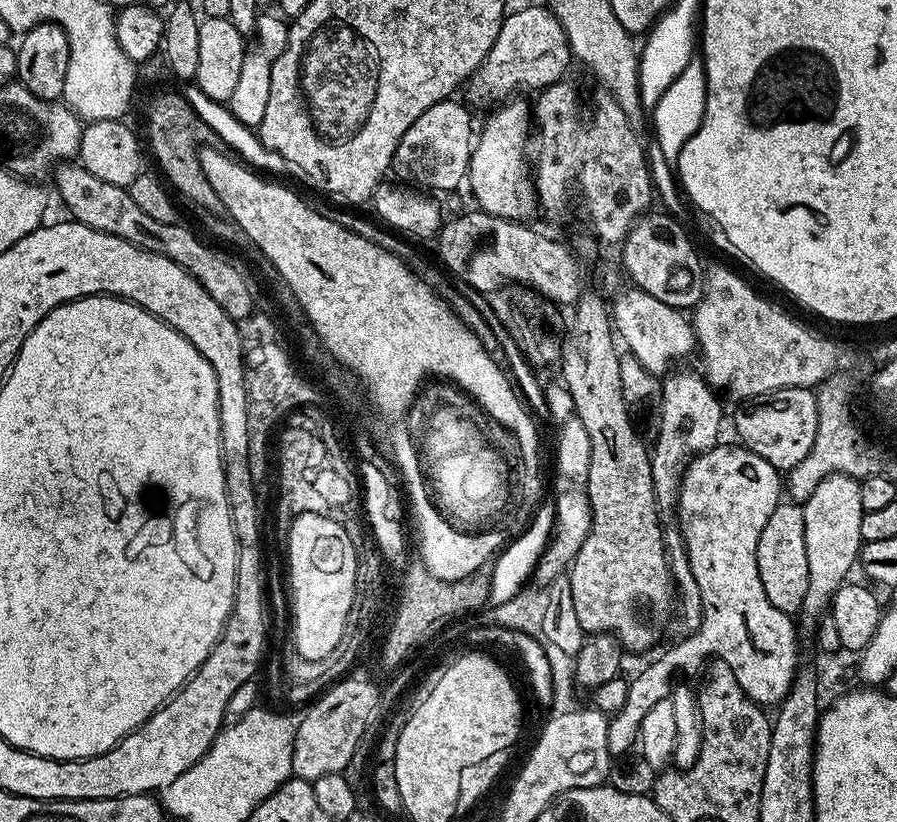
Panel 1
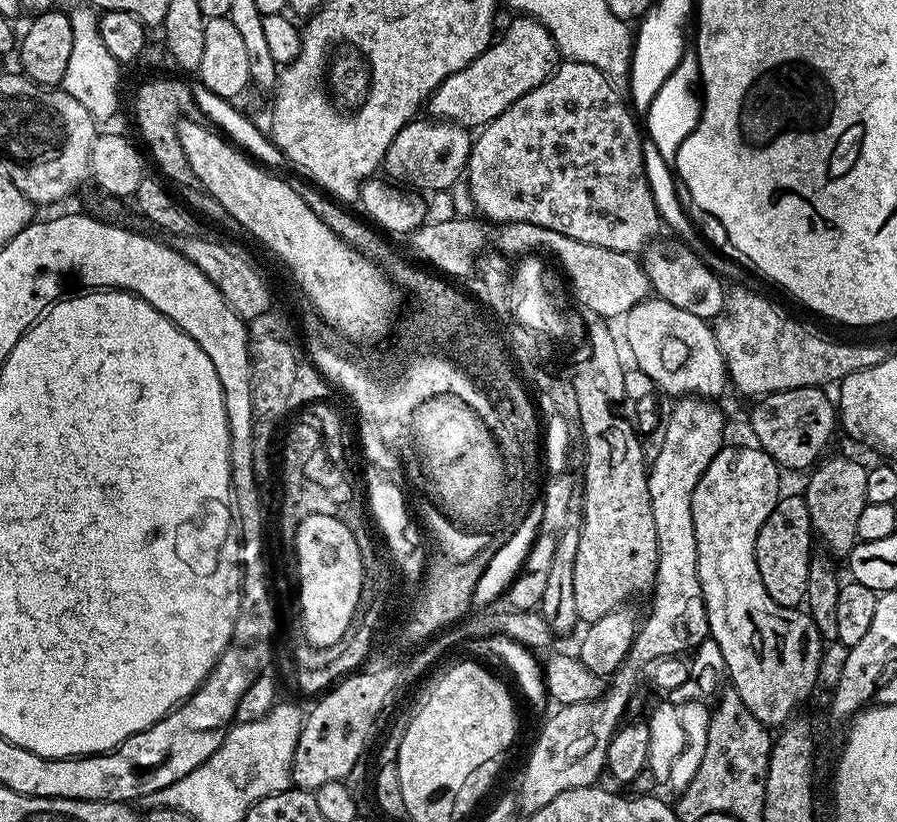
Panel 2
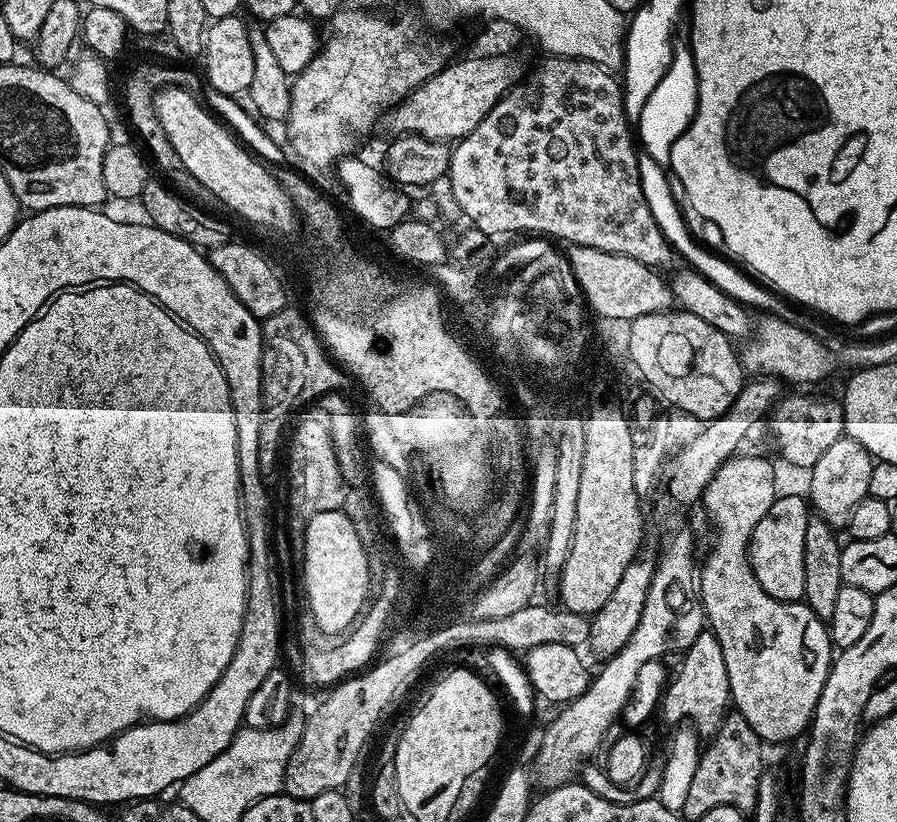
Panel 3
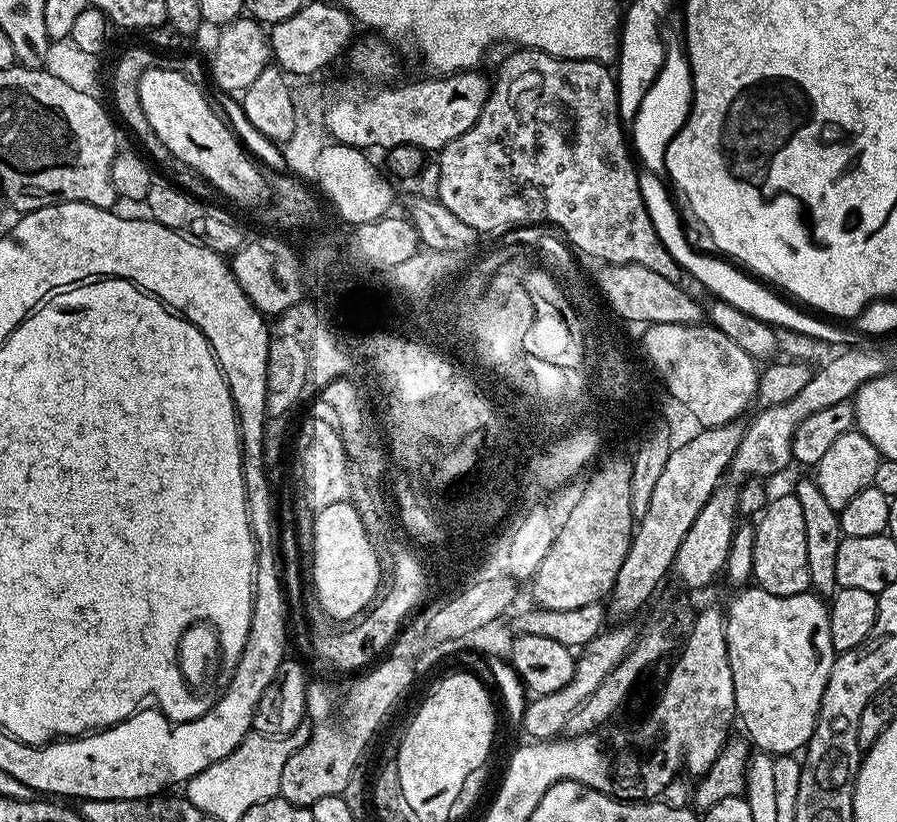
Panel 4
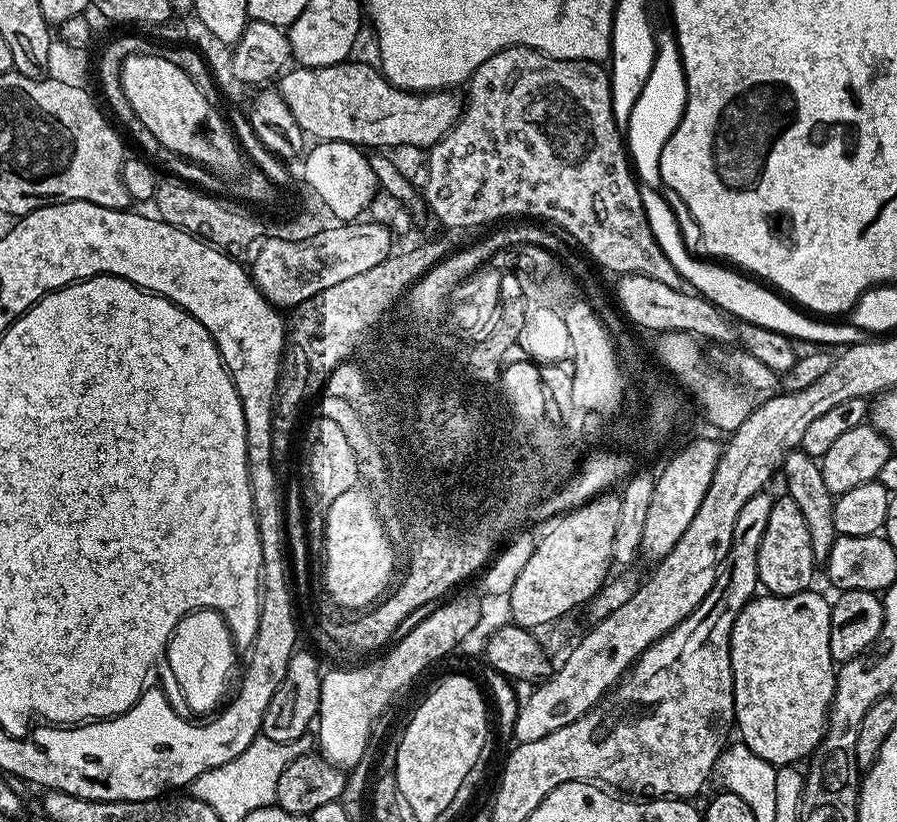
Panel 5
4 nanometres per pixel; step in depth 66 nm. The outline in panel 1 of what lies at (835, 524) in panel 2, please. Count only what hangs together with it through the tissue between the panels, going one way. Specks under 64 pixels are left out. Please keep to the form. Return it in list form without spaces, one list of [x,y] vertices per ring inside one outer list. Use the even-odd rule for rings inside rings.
[[[834,473],[822,478],[814,486],[814,494],[803,501],[804,521],[806,522],[806,566],[808,585],[806,598],[802,598],[799,615],[804,616],[804,624],[809,630],[817,627],[818,618],[829,609],[834,594],[849,579],[857,567],[860,549],[865,543],[862,538],[862,490],[860,480],[855,476]]]

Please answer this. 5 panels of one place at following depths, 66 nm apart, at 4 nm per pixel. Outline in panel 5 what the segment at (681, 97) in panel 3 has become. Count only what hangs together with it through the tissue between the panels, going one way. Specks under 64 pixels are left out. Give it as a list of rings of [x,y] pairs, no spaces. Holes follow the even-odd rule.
[[[671,27],[655,33],[656,57],[653,69],[646,79],[644,89],[634,102],[633,112],[629,118],[629,128],[626,133],[626,148],[630,153],[631,163],[637,177],[652,176],[647,178],[646,184],[654,189],[661,187],[660,159],[662,150],[676,132],[678,122],[684,113],[684,103],[688,97],[688,87],[684,81],[684,67],[680,61],[680,49],[676,46],[676,34]]]

